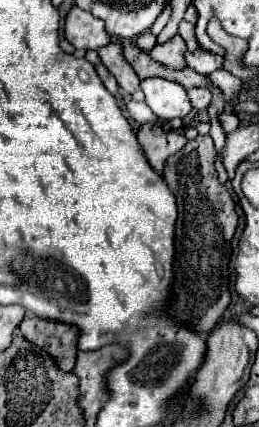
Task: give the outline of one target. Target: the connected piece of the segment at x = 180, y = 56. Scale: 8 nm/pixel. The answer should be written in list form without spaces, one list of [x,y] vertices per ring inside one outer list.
[[[175,36],[175,38],[169,40],[167,44],[155,46],[155,48],[151,50],[151,56],[153,56],[157,62],[161,62],[161,64],[173,68],[173,70],[183,70],[183,68],[187,68],[185,52],[187,52],[187,46],[185,46],[183,38],[181,38],[181,36]]]

